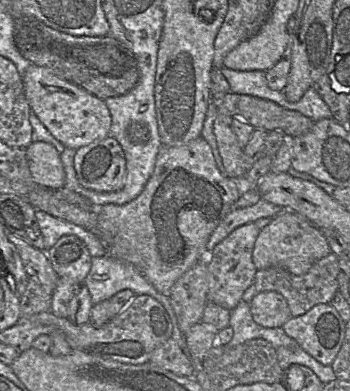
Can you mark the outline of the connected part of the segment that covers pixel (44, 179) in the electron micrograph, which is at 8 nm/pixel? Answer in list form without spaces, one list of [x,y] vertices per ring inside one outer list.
[[[31,142],[26,148],[26,158],[35,183],[50,190],[63,188],[65,172],[56,148],[46,142]]]

